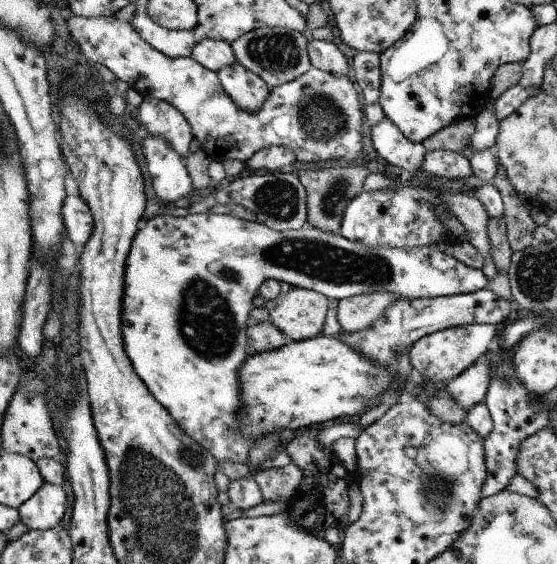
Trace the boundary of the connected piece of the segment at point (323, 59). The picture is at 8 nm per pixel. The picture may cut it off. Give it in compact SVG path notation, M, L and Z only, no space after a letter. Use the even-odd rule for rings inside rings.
M310 41L307 44L307 51L312 67L333 72L335 75L347 75L349 73L349 63L337 47L337 41Z

